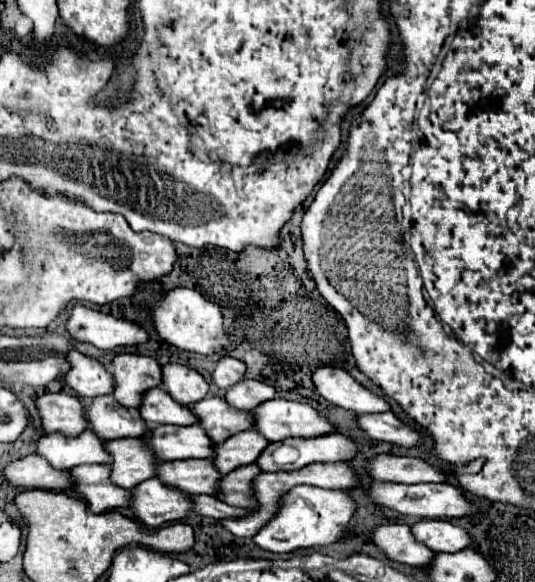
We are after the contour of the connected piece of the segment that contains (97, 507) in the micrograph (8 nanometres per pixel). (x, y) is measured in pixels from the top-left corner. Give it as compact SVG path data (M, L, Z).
M79 465L73 467L71 473L75 479L75 491L91 505L93 513L129 507L127 499L131 499L131 491L111 483L111 467Z

